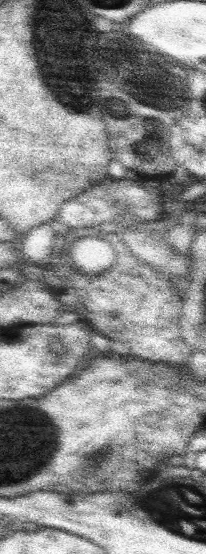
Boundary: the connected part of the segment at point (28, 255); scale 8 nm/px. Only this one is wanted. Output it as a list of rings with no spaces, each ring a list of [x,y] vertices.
[[[52,222],[34,227],[20,243],[21,260],[38,267],[46,264],[51,259],[56,234],[58,230],[52,227]]]

